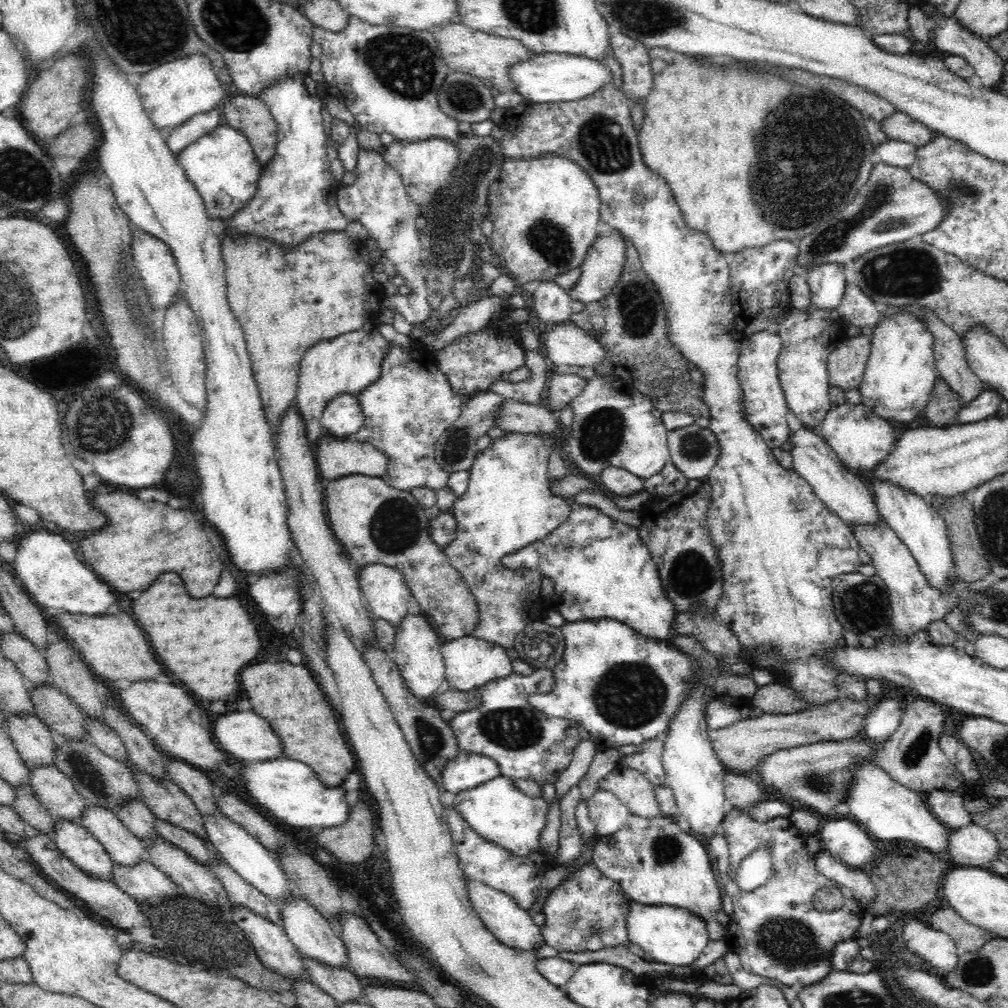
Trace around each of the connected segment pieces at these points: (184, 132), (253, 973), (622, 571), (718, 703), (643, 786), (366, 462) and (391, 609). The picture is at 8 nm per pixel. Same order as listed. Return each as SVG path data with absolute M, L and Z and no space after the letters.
M222 106L212 108L206 114L196 114L190 120L186 120L184 124L180 124L180 126L176 126L171 130L167 138L167 145L172 154L178 155L186 146L190 146L206 133L212 132L223 122Z
M185 895L166 900L158 906L140 905L140 911L150 917L150 928L153 935L164 942L163 950L174 957L168 959L180 965L193 965L203 967L213 974L225 974L229 978L240 979L246 985L260 990L272 992L293 992L294 985L273 970L266 968L257 957L256 951L251 947L245 932L233 922L231 912L206 906L197 900Z
M573 502L566 522L559 524L546 538L506 555L502 562L506 568L514 571L534 569L544 578L551 578L556 596L551 606L564 617L565 622L611 618L627 624L646 638L668 641L676 636L673 624L680 612L675 611L674 605L663 591L658 567L652 560L650 551L639 539L638 529L618 522L596 508Z
M716 696L707 705L707 725L712 730L729 728L734 722L748 718L751 707L748 697Z
M617 766L612 772L608 772L600 782L598 789L614 793L628 808L631 815L642 816L642 819L652 819L662 816L660 807L655 799L655 786L647 779L645 774L630 768Z
M325 433L314 451L320 476L328 480L350 474L378 477L386 474L388 456L370 443L352 442Z
M368 564L357 569L361 591L376 620L386 620L398 628L410 614L408 604L413 594L402 573L385 564Z

